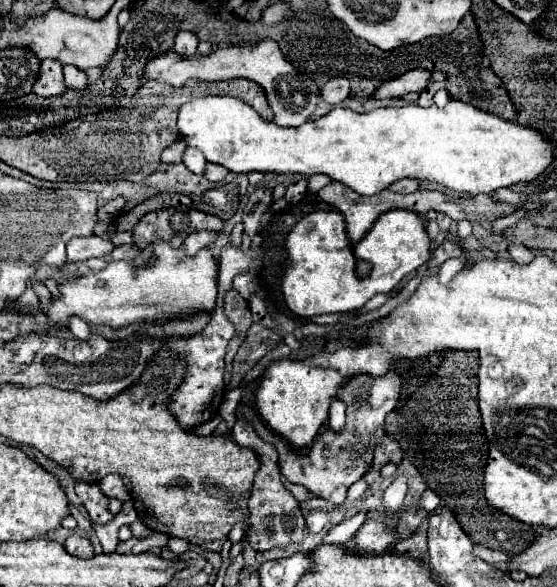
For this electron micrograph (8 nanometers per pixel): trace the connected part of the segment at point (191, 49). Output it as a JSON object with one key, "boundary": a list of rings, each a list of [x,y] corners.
{"boundary":[[[180,32],[174,42],[174,52],[180,56],[192,56],[196,54],[196,46],[198,46],[198,38],[192,32]]]}

